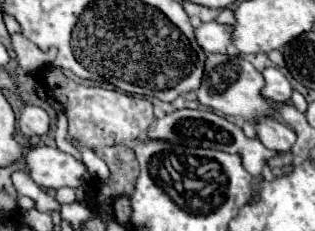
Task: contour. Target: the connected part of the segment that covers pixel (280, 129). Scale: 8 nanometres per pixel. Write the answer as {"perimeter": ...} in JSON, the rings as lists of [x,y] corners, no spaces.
{"perimeter":[[[264,117],[264,119],[258,119],[254,123],[256,127],[256,133],[258,133],[258,139],[264,143],[264,147],[268,149],[276,149],[280,153],[286,153],[290,151],[290,147],[294,145],[296,141],[296,133],[286,127],[282,121],[274,119],[274,117]]]}

